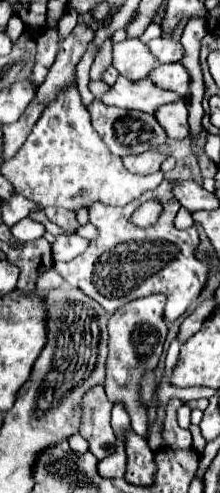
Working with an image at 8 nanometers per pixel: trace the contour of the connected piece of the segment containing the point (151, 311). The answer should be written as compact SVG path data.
M164 294L138 298L118 308L108 322L110 352L108 352L108 364L106 364L104 390L110 402L126 404L126 410L130 412L130 418L132 418L132 428L142 438L146 438L148 434L148 414L138 400L138 380L142 378L142 372L154 370L162 356L162 346L168 334L168 324L164 320L164 304L166 304Z

